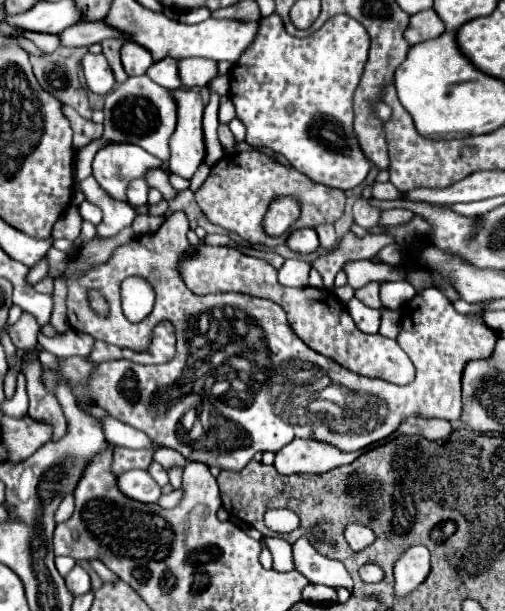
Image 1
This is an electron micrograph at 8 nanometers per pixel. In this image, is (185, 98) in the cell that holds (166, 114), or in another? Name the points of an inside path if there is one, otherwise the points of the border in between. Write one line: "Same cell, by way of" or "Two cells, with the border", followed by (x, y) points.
Two cells, with the border (165, 165), (169, 162), (169, 157), (171, 156), (169, 141), (175, 132), (177, 124), (177, 104), (174, 98), (172, 98), (171, 91)

